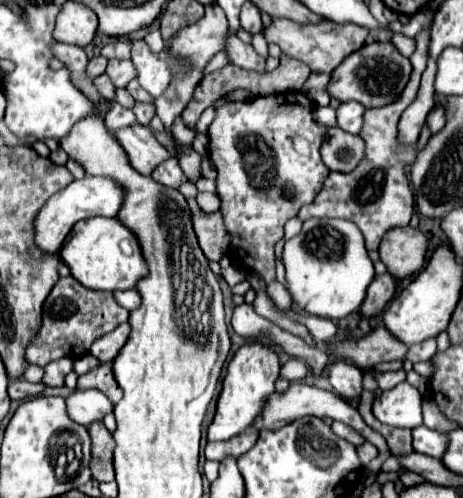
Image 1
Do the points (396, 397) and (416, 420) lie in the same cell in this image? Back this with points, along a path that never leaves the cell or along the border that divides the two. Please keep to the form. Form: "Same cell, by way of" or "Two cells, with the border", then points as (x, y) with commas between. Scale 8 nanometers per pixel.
Same cell, by way of (409, 397)

